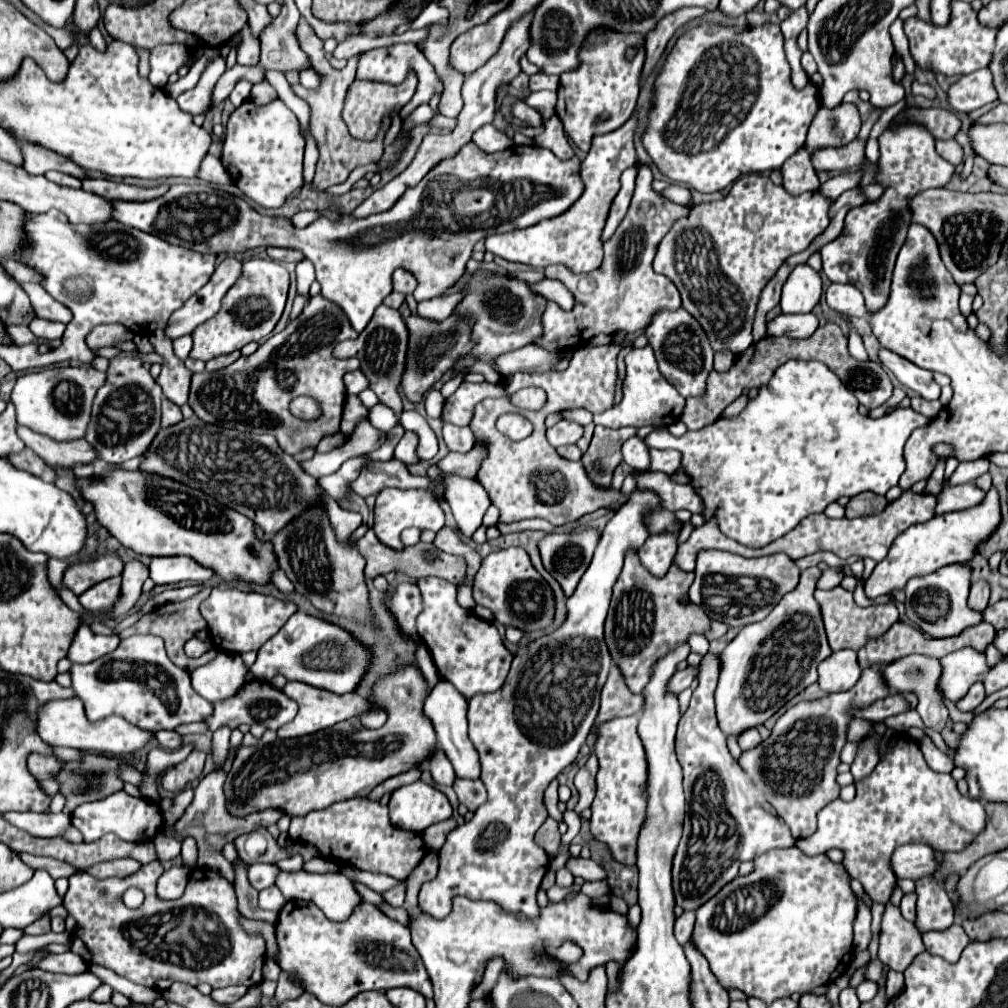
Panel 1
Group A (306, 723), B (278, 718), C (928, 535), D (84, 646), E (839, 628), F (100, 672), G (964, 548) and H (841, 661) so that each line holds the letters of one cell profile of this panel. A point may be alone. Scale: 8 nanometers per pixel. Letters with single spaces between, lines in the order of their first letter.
A
B
C G
D
E
F
H

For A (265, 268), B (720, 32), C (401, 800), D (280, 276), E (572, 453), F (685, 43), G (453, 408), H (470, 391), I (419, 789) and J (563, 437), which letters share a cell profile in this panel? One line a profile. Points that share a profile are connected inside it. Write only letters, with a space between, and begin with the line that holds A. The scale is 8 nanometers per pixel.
A D
B F
C I
E
G H
J

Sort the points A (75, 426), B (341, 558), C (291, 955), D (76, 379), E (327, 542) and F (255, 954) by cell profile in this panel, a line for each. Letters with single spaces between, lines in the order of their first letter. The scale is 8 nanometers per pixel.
A D
B E
C
F

